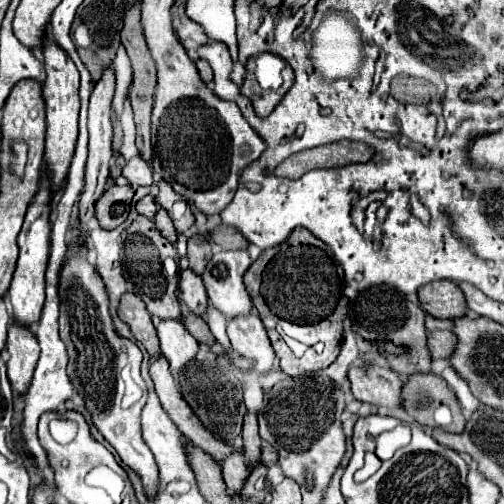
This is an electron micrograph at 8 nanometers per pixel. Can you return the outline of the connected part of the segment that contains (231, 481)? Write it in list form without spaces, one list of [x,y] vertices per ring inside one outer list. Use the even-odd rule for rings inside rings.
[[[230,455],[230,459],[226,463],[222,463],[224,469],[224,481],[230,487],[230,495],[236,495],[236,501],[240,501],[240,493],[246,485],[246,479],[250,475],[250,469],[246,465],[244,455]]]

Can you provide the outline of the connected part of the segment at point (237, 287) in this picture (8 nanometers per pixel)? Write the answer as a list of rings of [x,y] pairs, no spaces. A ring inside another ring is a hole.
[[[218,251],[202,273],[210,303],[228,319],[252,313],[254,305],[242,283],[242,275],[250,263],[246,251]]]

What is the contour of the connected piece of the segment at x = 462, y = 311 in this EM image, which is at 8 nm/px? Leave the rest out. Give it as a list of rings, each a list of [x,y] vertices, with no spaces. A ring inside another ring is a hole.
[[[434,281],[418,291],[422,309],[438,319],[458,319],[468,313],[462,289],[454,281]]]

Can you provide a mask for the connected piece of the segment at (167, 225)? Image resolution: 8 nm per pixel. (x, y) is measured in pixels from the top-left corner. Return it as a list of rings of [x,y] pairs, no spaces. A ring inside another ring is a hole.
[[[158,209],[156,217],[154,217],[154,223],[156,223],[158,231],[160,231],[160,233],[170,241],[170,243],[176,241],[176,229],[174,229],[172,219],[170,219],[170,215],[168,215],[166,209]]]

